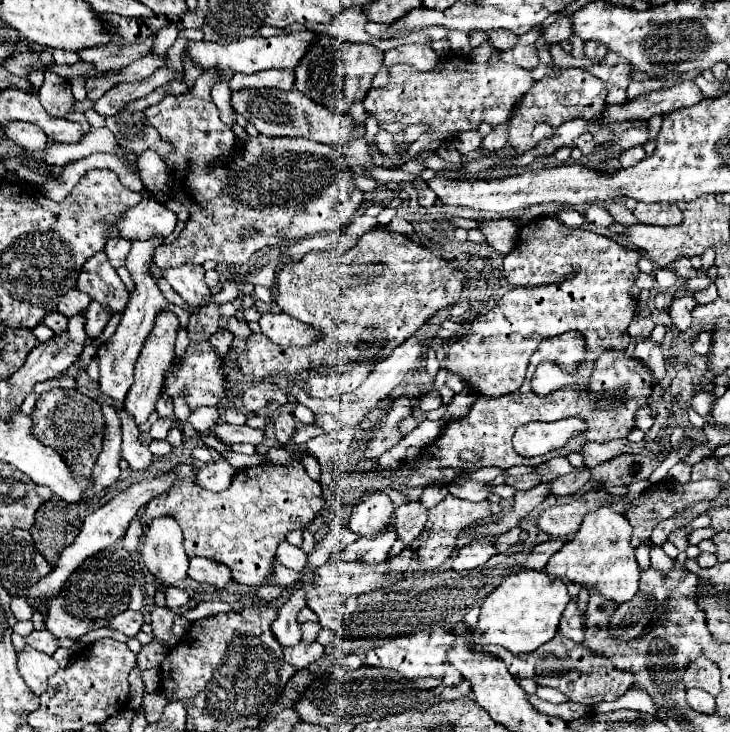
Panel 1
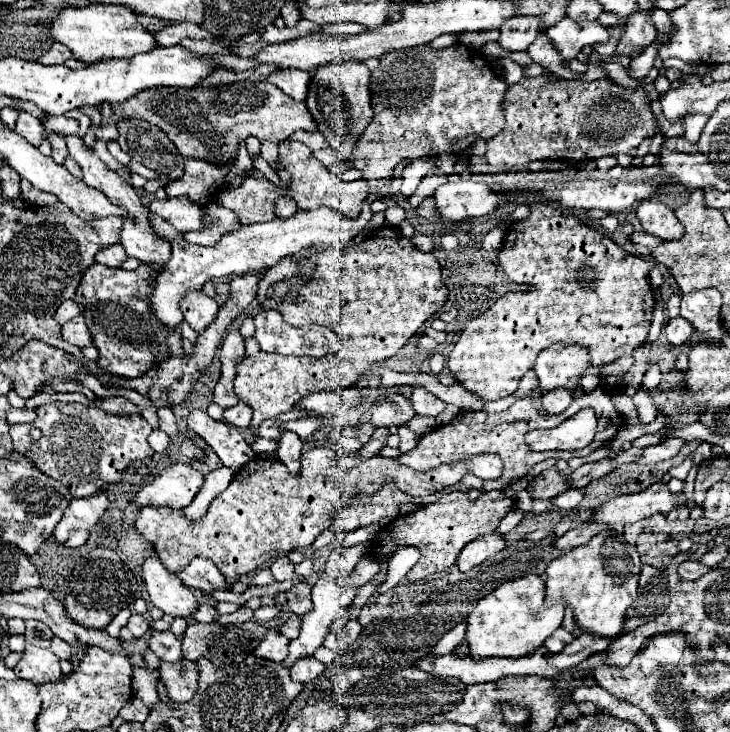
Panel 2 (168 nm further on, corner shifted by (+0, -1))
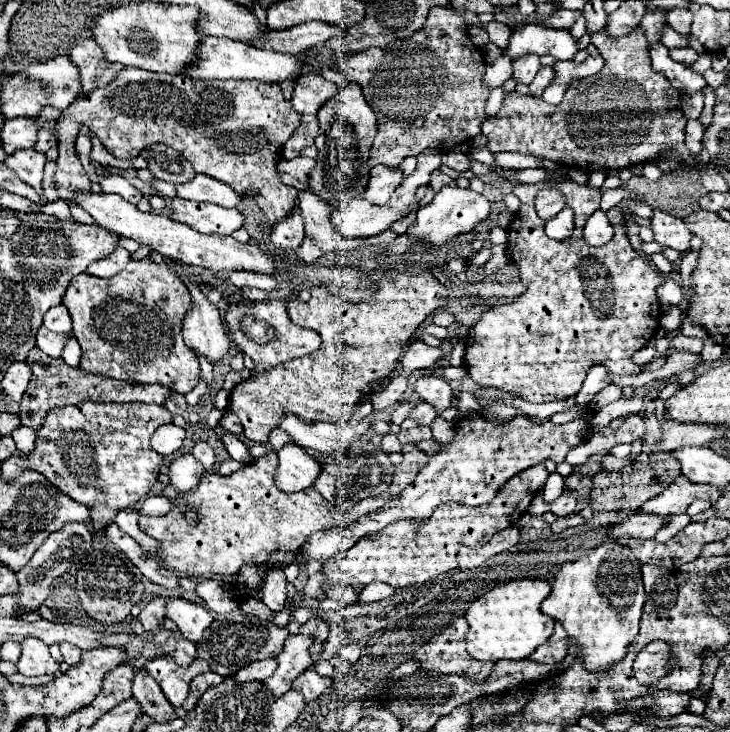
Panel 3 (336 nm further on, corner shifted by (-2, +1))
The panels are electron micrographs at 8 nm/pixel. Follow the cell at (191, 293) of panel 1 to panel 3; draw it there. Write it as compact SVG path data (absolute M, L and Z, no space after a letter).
M196 285L190 287L190 295L192 311L182 325L184 343L196 355L206 357L214 365L228 353L230 339L226 335L218 307L212 305Z

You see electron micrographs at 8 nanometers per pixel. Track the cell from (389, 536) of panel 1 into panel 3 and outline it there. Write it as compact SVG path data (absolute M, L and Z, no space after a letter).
M294 635L294 637L286 639L286 645L278 657L278 667L276 667L274 675L262 681L264 687L270 693L274 693L274 697L284 695L290 689L292 681L300 673L304 673L304 669L308 669L312 665L312 657L308 651L310 645L312 645L312 639L304 637L304 635Z

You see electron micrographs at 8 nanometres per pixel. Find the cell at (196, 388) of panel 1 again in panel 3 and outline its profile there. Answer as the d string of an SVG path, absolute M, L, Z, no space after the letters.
M226 433L226 435L222 437L222 441L224 441L224 445L226 445L226 449L228 449L228 453L230 453L232 459L236 459L236 461L240 461L240 463L244 463L246 459L250 459L248 447L246 447L238 437L232 437L232 435Z

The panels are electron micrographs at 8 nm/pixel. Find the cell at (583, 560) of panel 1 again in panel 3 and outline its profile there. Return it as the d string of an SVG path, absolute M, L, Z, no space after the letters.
M604 543L578 561L562 565L552 583L552 593L540 609L554 621L560 621L566 635L576 641L580 647L576 649L576 659L582 661L584 669L598 673L608 671L626 657L630 643L638 635L644 597L640 563L632 551L618 543Z

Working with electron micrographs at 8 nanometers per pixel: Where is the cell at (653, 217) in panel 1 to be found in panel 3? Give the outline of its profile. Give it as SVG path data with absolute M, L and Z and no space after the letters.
M654 211L652 231L654 231L654 239L662 247L670 247L670 249L676 249L680 253L690 251L692 233L688 231L688 227L682 219L672 217L668 213L662 213L662 211Z

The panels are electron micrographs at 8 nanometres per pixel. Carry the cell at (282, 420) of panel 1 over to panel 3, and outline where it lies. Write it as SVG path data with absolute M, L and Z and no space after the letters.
M284 445L284 449L278 451L278 457L280 463L274 475L274 483L284 493L298 493L308 489L322 473L320 463L310 457L300 445Z

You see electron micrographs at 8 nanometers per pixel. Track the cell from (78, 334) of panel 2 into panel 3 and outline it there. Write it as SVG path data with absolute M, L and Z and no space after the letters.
M40 327L36 333L36 347L44 351L48 357L58 359L62 355L62 347L68 337L60 337L58 333L48 333L48 329Z

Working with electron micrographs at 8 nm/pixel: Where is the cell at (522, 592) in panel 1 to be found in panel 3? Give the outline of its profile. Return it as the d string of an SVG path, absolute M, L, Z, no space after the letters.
M514 579L494 587L490 593L472 601L466 611L470 625L466 633L466 651L478 661L524 659L548 641L554 621L540 611L540 603L550 595L550 585L540 579Z

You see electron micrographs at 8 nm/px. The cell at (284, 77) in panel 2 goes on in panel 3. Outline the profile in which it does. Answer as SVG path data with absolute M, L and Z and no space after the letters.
M314 73L304 81L304 85L296 85L294 97L292 97L292 107L298 113L318 113L318 109L334 99L338 93L338 87L330 81L326 81L320 73Z

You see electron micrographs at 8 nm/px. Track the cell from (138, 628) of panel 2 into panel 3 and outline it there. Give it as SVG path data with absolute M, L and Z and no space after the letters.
M156 597L152 599L138 615L138 621L144 625L146 631L154 631L162 625L162 621L166 619L166 601L164 597Z

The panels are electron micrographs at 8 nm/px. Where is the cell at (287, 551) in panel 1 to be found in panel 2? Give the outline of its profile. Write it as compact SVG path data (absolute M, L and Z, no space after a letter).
M288 557L276 559L276 561L270 565L270 571L272 571L272 575L274 575L276 581L284 581L284 579L294 579L294 577L296 577L294 565L290 563Z

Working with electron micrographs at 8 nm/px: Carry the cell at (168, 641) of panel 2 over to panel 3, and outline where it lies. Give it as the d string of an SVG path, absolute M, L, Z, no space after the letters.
M162 657L162 659L148 661L146 669L156 679L156 683L162 687L162 693L172 703L172 707L182 707L182 703L188 697L190 681L196 675L210 671L210 665L200 659L200 661L196 661L196 665L190 665L188 669L180 669L180 667L172 665L172 661L164 661L164 657Z

